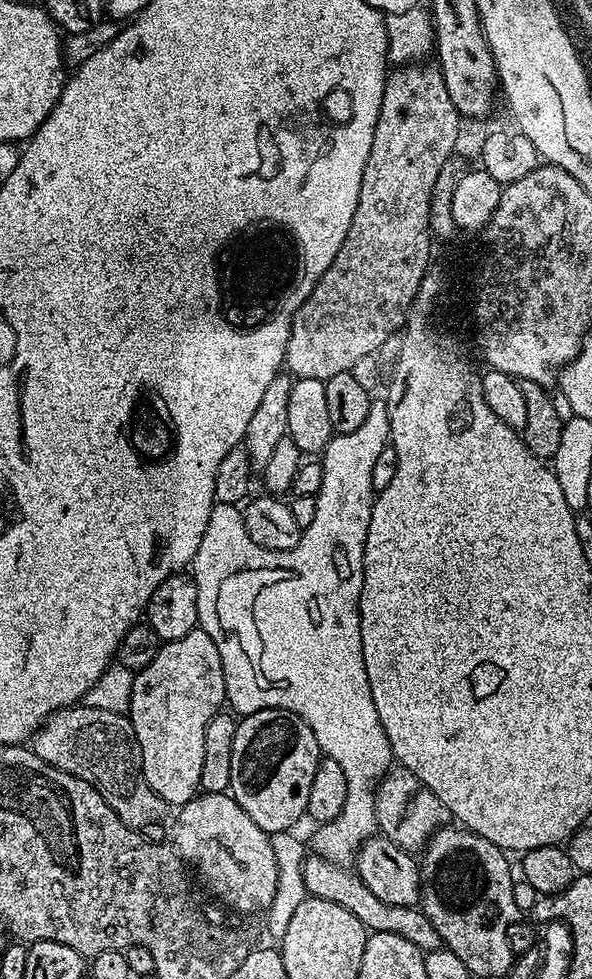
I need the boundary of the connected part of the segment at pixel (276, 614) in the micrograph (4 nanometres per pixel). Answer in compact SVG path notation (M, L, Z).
M376 398L373 399L370 410L366 414L362 426L358 426L358 430L333 435L332 441L324 447L322 486L315 495L314 522L310 522L310 526L301 531L298 546L294 546L290 550L266 550L262 546L258 546L258 542L254 542L254 538L250 538L250 534L246 534L244 513L237 505L213 503L210 510L210 522L206 522L206 534L202 534L202 542L198 545L198 550L190 565L190 575L198 590L198 618L200 619L198 627L206 634L210 634L210 638L214 638L214 646L218 646L218 654L222 658L222 670L224 671L224 694L227 707L240 718L267 708L277 708L286 710L290 714L298 714L298 718L302 718L302 722L306 722L306 726L310 726L310 730L314 730L314 738L318 738L321 753L334 758L334 762L338 762L338 766L342 766L342 771L346 774L346 804L342 806L342 814L338 814L338 818L334 818L334 822L326 822L315 829L316 833L312 836L312 844L310 840L310 848L313 853L343 866L355 857L356 849L364 841L377 835L376 786L394 764L390 738L386 738L386 730L382 730L378 709L374 706L374 698L370 694L366 662L362 658L362 634L360 633L360 591L364 581L364 547L366 546L366 534L370 526L370 514L374 499L372 471L378 454L382 454L382 450L389 447L389 444L388 406L383 399Z

